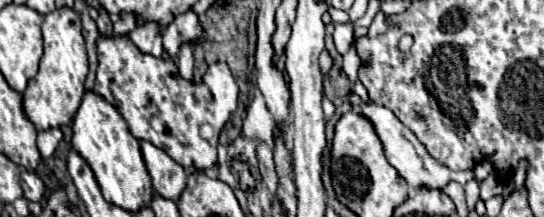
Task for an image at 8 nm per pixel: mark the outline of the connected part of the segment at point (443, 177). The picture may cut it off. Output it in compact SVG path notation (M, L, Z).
M350 92L350 94L348 94L348 100L350 100L352 106L358 106L360 112L362 112L362 116L366 116L366 118L372 122L374 132L378 134L378 138L380 138L380 142L382 142L386 160L388 160L388 162L398 170L398 174L400 174L408 184L412 184L414 188L428 186L428 188L438 188L438 190L442 190L450 180L465 184L467 181L474 179L473 169L452 172L452 170L448 170L446 166L438 164L434 158L430 158L430 154L426 152L426 148L424 148L424 146L418 142L418 138L394 116L392 110L386 110L384 106L378 106L376 102L362 102L356 92Z

